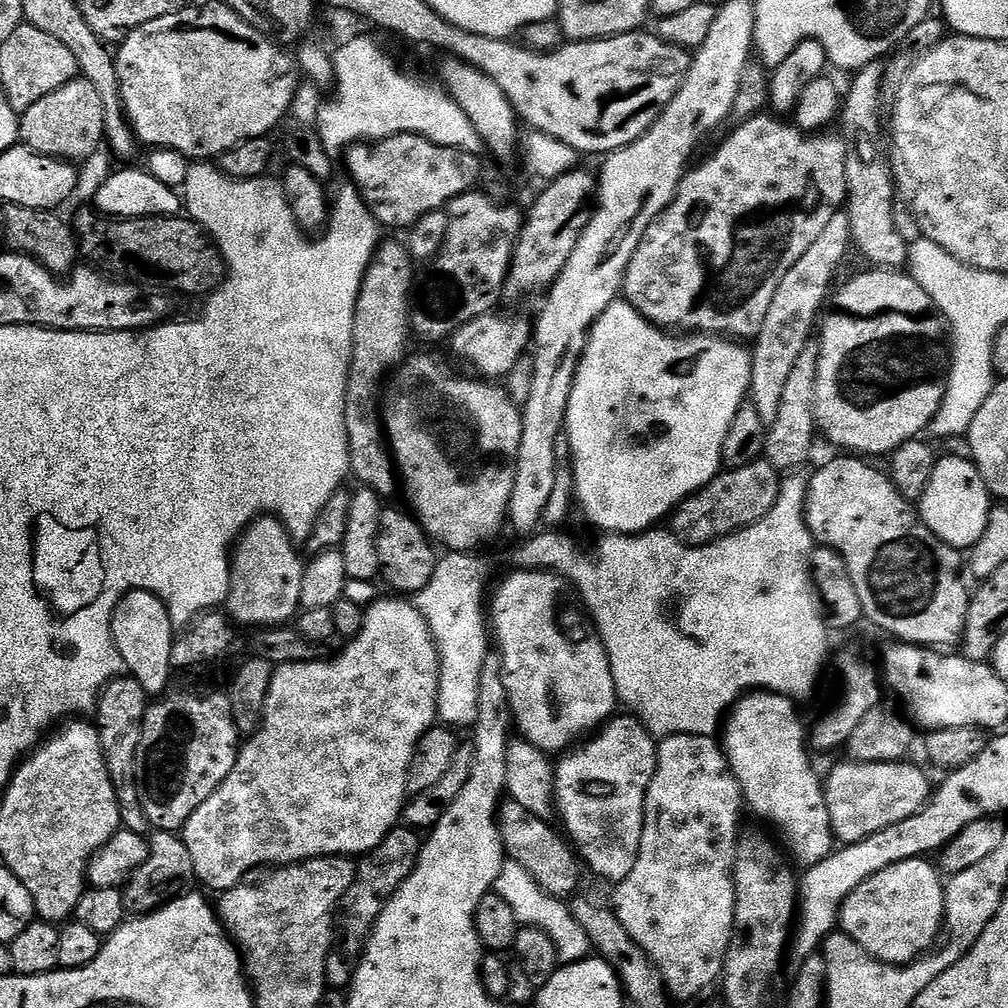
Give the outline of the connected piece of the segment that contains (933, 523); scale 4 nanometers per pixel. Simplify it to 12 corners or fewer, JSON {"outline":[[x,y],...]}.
{"outline":[[937,459],[918,502],[957,550],[982,538],[993,507],[971,459]]}

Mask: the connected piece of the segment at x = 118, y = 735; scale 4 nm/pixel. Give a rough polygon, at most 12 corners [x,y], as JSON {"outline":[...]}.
{"outline":[[132,675],[94,709],[120,823],[147,833],[136,755],[150,697]]}

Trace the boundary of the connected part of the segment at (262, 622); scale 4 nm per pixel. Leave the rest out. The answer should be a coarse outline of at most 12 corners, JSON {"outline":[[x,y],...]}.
{"outline":[[273,515],[231,557],[227,615],[248,630],[301,611],[305,561]]}

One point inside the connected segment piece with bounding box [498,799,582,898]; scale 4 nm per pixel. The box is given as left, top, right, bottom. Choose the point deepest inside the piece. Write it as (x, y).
(550, 859)

